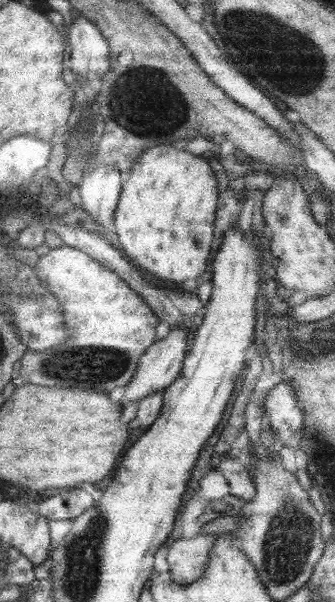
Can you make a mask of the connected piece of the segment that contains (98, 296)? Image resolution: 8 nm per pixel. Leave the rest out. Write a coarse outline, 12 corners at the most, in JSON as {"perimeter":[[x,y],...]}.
{"perimeter":[[62,244],[33,266],[68,339],[20,360],[26,384],[110,393],[156,341],[120,276]]}

